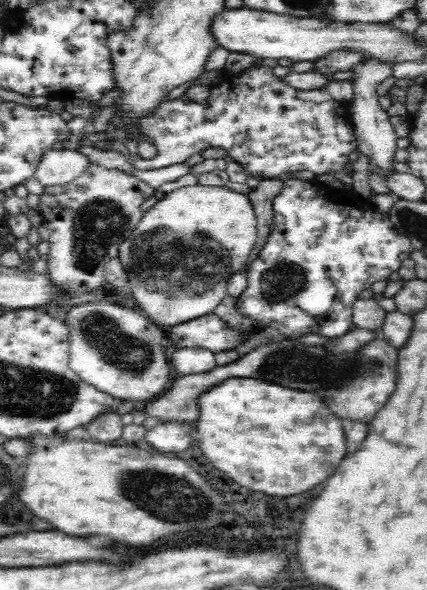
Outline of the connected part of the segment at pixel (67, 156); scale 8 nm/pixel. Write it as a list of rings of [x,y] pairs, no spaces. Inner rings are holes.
[[[67,146],[64,150],[51,149],[41,159],[33,178],[45,188],[61,186],[77,180],[90,165],[87,156]]]

